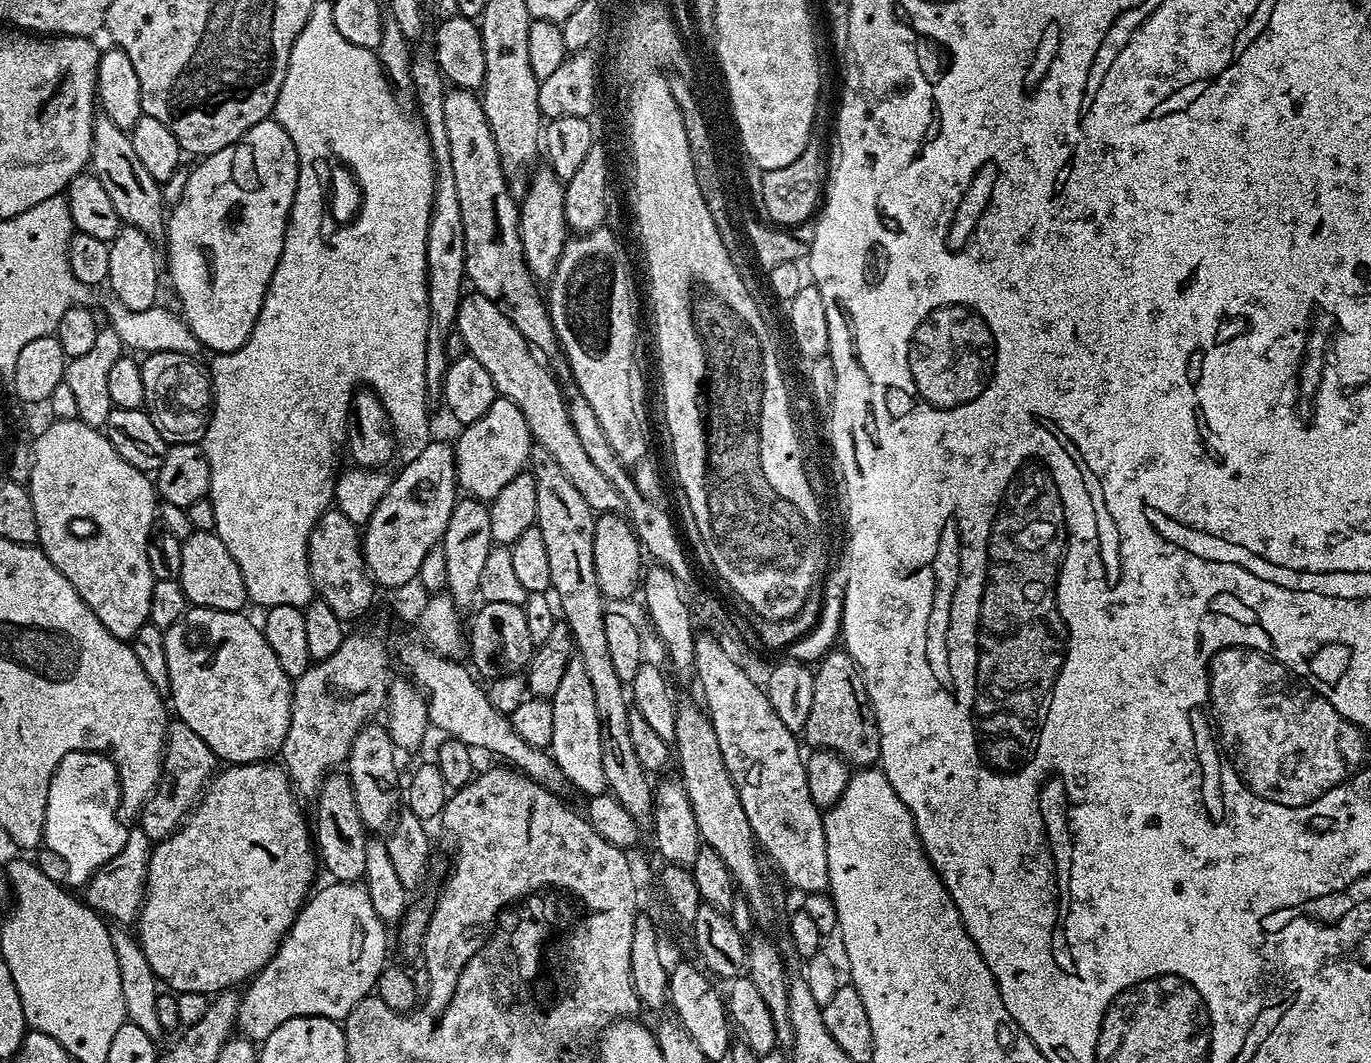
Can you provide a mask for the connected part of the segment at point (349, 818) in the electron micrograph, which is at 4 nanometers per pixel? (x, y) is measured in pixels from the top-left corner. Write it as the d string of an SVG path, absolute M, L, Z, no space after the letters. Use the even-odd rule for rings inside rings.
M347 771L329 772L324 779L320 793L314 798L316 820L314 816L314 847L318 853L319 863L329 872L336 882L356 882L363 877L366 870L366 833L362 814L358 814L358 802L354 798L354 786Z

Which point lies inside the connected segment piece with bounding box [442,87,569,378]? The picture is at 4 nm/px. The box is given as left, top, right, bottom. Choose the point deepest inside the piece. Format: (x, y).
(495, 264)

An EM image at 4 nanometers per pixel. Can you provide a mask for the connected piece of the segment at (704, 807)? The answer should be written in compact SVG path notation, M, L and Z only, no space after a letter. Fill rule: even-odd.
M699 703L676 705L676 721L674 722L674 734L676 742L674 745L674 760L680 763L679 779L684 781L684 789L688 795L690 806L694 810L694 822L698 822L700 839L707 847L714 850L726 862L726 870L730 870L732 882L736 886L737 893L744 896L749 904L751 919L758 925L768 924L772 920L772 904L768 901L768 892L764 889L764 876L760 873L760 862L758 856L758 845L756 835L750 830L750 818L746 818L746 810L742 810L742 802L738 798L738 790L730 778L730 770L726 770L726 762L722 758L722 750L718 746L718 734L714 734L712 719L708 717L707 711L702 710Z

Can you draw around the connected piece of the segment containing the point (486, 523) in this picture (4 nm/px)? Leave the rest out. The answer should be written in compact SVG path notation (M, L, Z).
M475 498L457 499L454 510L450 514L450 522L446 522L442 541L446 554L446 580L448 582L446 592L456 603L457 609L465 610L464 608L468 607L471 609L477 603L482 582L482 569L486 567L486 558L493 546L488 504Z

